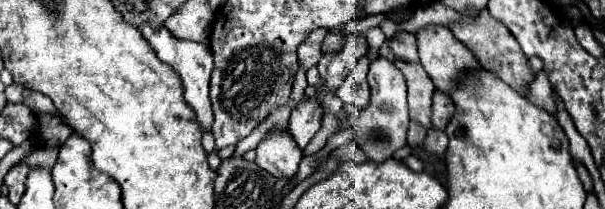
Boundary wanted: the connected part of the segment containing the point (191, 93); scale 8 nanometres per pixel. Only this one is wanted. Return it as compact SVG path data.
M141 26L143 38L151 44L151 48L155 50L155 54L169 64L175 74L181 78L183 82L183 98L187 102L187 106L193 108L201 130L211 130L213 124L213 110L211 110L211 102L209 102L209 78L211 78L211 70L213 70L213 56L211 56L211 48L207 44L197 44L197 42L177 42L177 38L173 38L169 34L169 30L153 30L151 26Z

